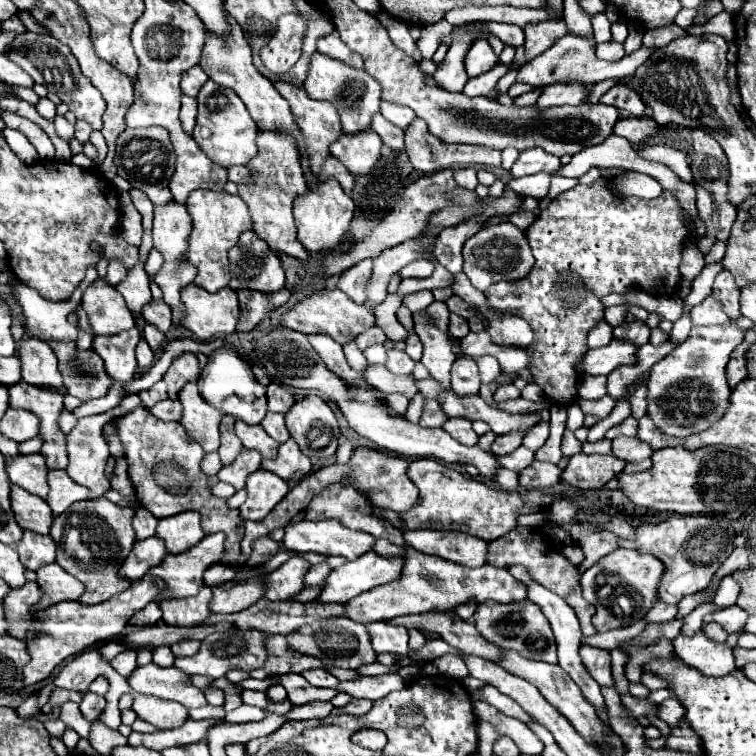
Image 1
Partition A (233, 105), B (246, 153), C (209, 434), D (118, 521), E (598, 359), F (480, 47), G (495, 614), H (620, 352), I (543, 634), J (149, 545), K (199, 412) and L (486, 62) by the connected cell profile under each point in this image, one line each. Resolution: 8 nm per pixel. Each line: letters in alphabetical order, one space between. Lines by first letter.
A B
C K
D
E H
F L
G I
J

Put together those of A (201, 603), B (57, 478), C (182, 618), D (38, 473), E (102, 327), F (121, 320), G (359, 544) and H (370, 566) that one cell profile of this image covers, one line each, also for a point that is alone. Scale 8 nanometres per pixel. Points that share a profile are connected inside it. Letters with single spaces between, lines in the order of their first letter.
A C
B
D
E F
G
H

